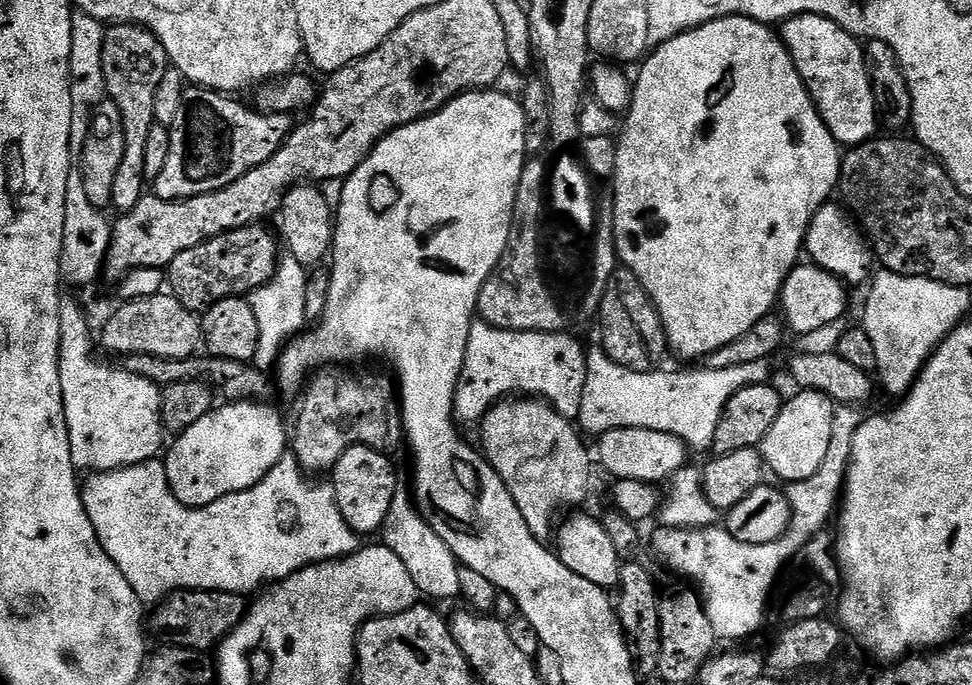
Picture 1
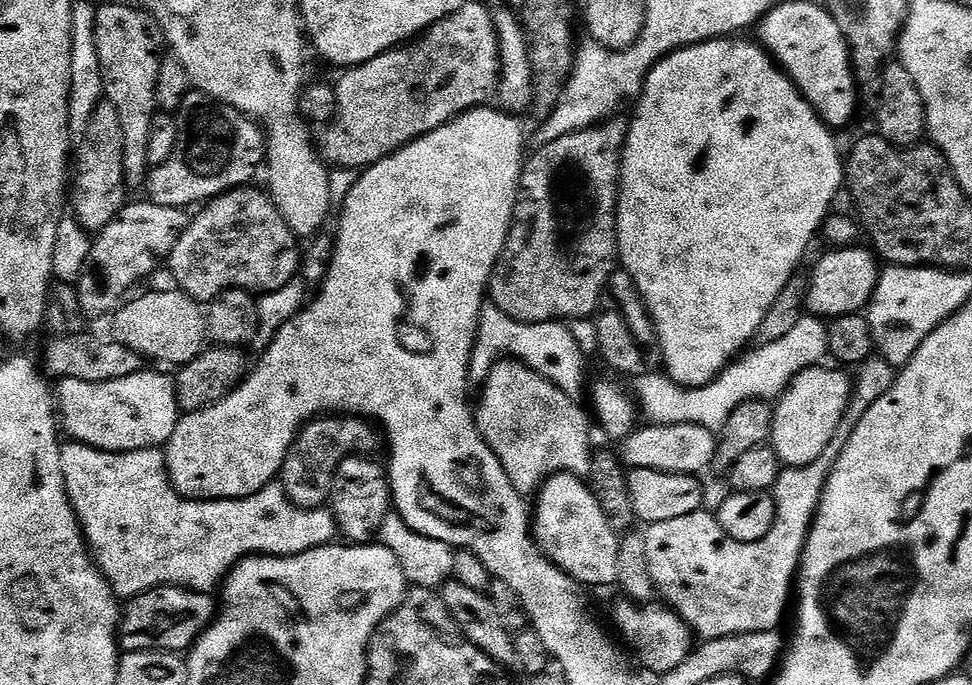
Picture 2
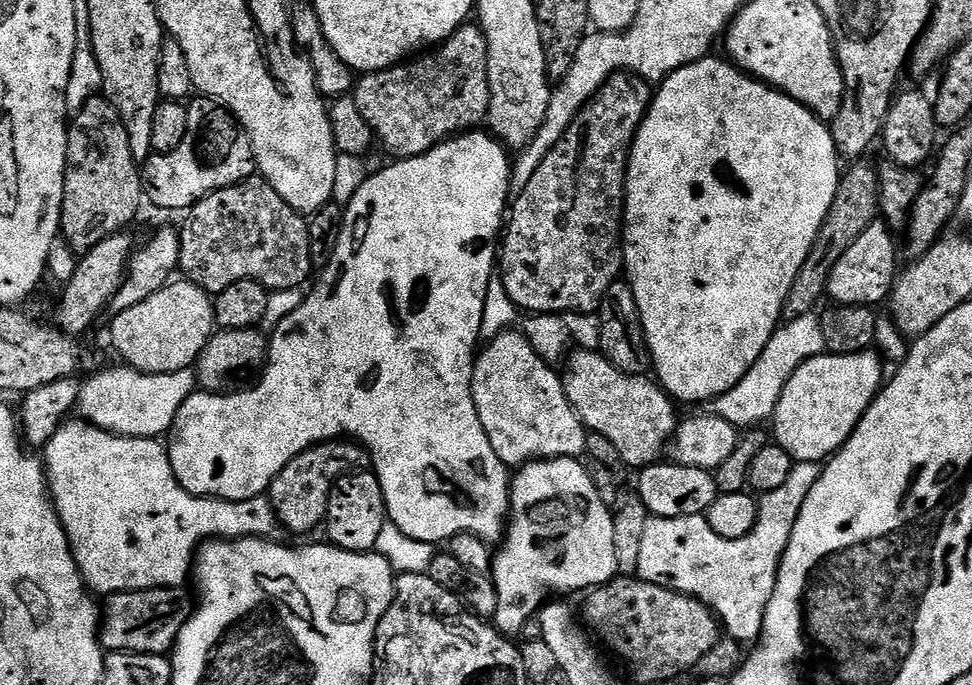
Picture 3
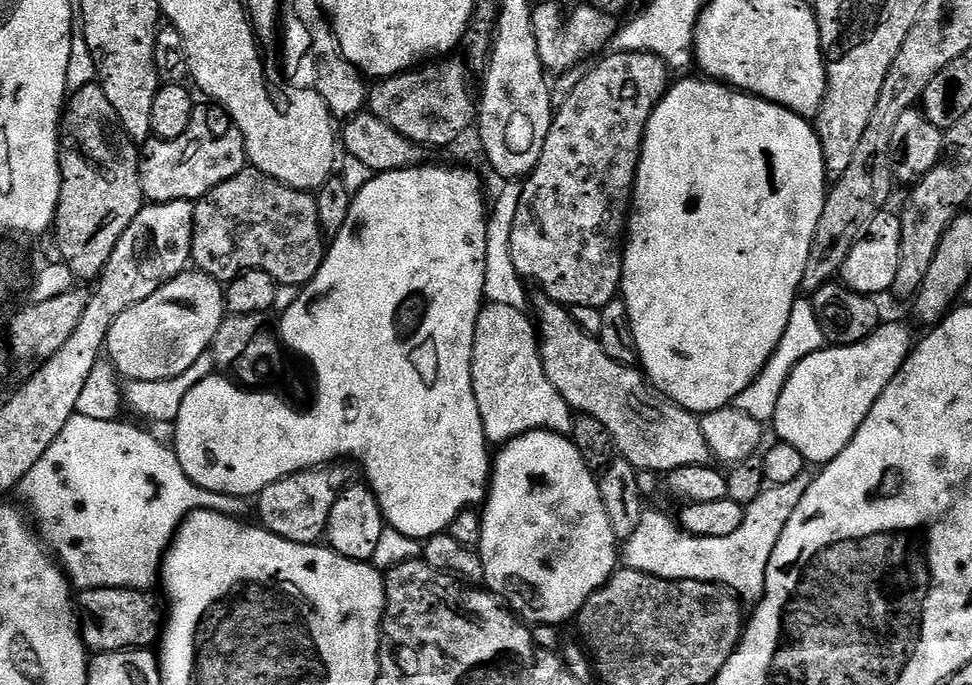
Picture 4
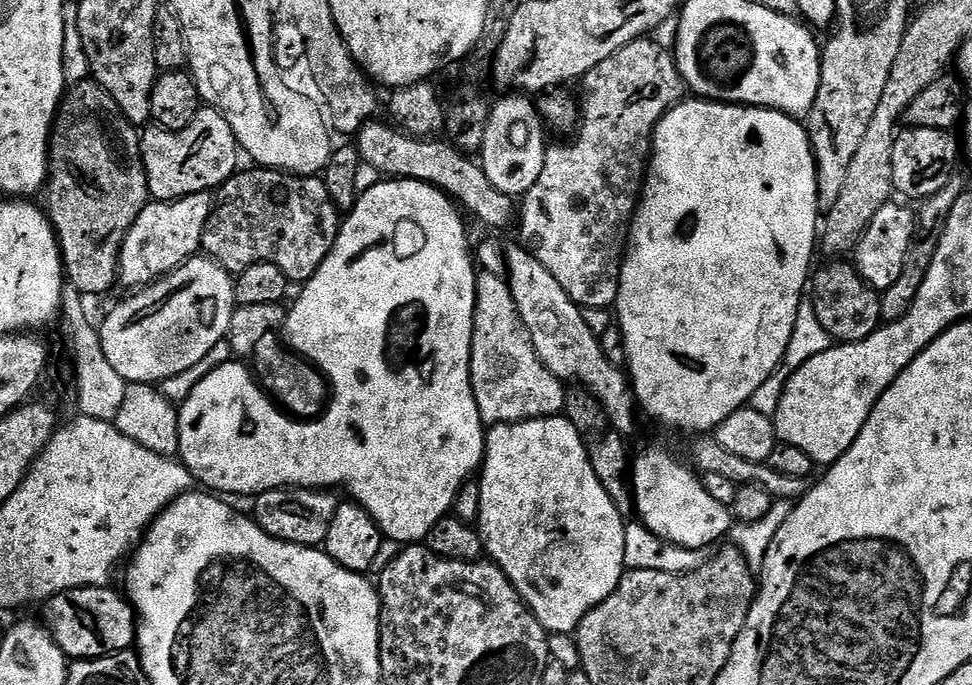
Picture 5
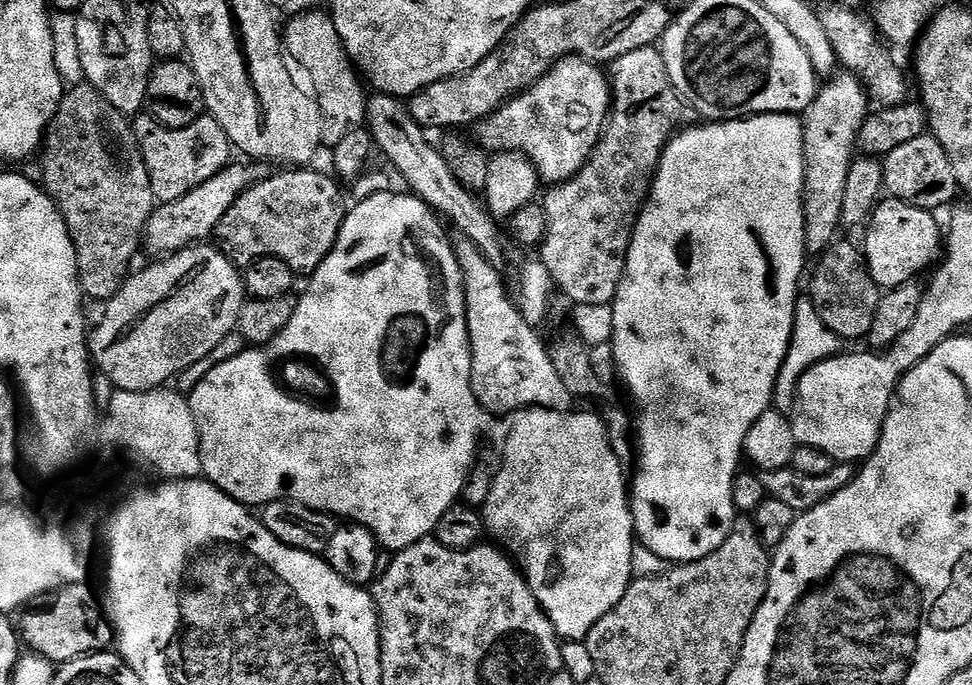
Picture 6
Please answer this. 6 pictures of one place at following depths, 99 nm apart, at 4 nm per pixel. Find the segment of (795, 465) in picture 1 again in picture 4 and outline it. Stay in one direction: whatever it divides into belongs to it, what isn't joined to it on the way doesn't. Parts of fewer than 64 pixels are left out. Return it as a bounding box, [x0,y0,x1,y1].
[770,322,913,466]

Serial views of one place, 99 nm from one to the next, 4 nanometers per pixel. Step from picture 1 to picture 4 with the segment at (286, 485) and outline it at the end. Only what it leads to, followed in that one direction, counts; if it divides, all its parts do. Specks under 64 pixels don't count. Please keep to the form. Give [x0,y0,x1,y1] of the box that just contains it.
[22,415,245,590]

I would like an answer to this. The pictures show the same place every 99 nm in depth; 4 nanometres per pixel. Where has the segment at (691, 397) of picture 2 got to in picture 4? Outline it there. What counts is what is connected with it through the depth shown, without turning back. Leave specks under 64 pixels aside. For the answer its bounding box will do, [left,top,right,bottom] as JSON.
[734,298,825,425]

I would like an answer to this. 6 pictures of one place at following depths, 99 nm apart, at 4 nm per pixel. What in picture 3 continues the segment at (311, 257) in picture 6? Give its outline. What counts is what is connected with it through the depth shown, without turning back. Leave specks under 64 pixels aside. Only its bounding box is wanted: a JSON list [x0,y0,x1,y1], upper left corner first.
[179,178,314,294]

